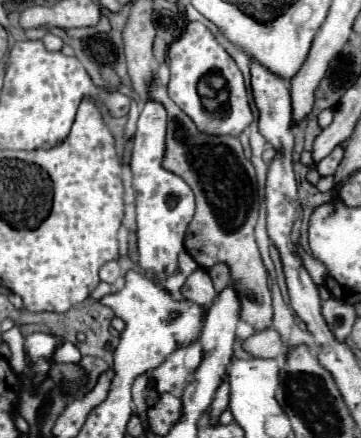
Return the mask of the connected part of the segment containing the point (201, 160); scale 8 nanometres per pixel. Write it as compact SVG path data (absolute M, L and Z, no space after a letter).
M155 86L153 98L163 102L169 114L167 152L163 158L163 166L181 176L193 188L197 198L197 212L193 216L193 222L189 224L185 248L191 250L189 254L205 270L209 270L217 262L227 262L231 268L231 284L237 288L241 300L241 320L251 324L255 330L271 328L273 324L271 290L267 282L267 270L261 262L253 238L253 228L259 212L253 164L245 158L239 138L227 134L225 136L203 134L195 126L195 122L167 96L165 88Z

